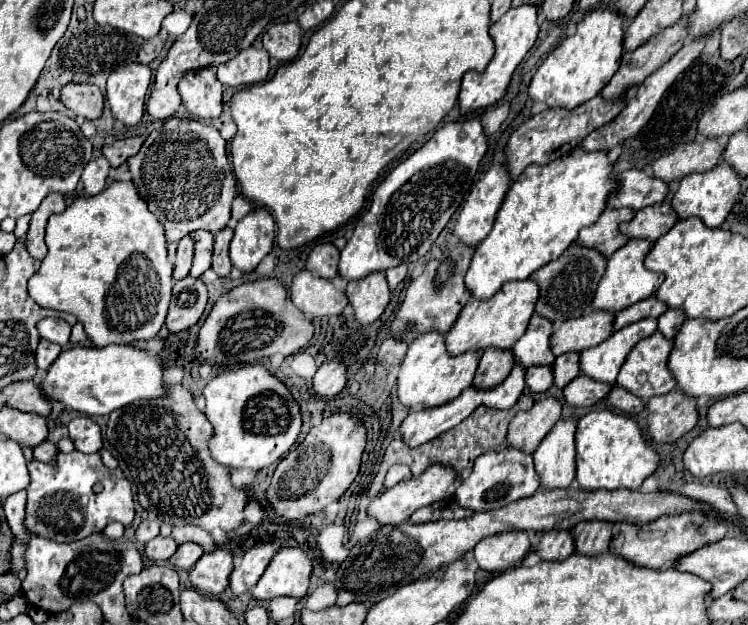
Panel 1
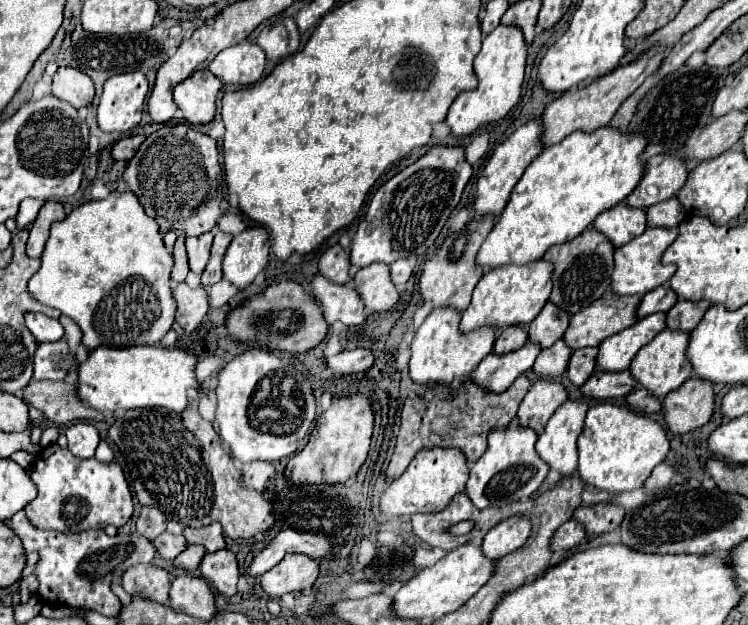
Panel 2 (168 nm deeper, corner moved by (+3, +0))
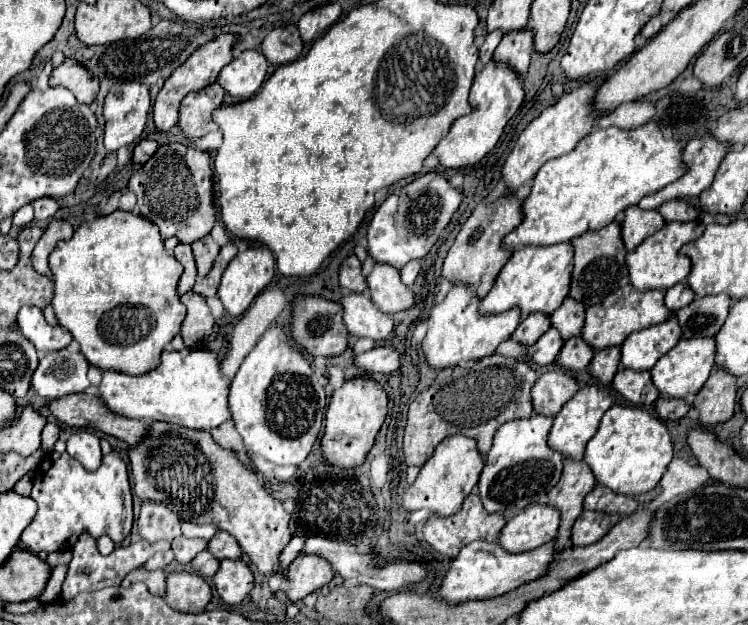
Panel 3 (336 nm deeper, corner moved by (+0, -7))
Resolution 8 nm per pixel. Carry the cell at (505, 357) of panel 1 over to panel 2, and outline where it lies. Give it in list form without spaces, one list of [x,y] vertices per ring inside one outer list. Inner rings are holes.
[[[507,327],[495,339],[493,353],[511,353],[513,349],[521,349],[527,343],[527,331],[523,327]]]

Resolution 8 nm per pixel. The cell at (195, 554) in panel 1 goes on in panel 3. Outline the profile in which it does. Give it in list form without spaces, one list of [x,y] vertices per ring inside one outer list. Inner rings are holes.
[[[204,550],[204,552],[200,552],[200,554],[190,562],[190,566],[192,566],[192,570],[194,570],[196,574],[200,574],[200,576],[204,576],[204,578],[212,578],[212,576],[216,574],[218,566],[220,566],[220,560],[216,560],[216,558],[212,556],[212,552]]]

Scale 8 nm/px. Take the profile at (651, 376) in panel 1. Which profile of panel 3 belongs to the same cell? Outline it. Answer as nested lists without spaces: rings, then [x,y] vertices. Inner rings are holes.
[[[682,338],[666,356],[662,356],[656,366],[650,370],[654,386],[660,390],[660,394],[668,394],[672,398],[694,398],[696,392],[704,386],[708,380],[716,354],[716,340],[714,338]]]

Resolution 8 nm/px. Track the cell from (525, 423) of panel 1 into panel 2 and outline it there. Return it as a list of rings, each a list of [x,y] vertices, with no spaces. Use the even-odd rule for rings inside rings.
[[[539,379],[533,383],[529,393],[517,411],[517,423],[521,427],[533,429],[537,435],[543,433],[549,417],[559,409],[561,403],[567,401],[567,391],[561,383]]]

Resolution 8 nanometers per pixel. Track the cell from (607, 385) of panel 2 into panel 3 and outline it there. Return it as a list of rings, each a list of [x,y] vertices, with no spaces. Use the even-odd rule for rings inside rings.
[[[620,370],[612,382],[612,386],[632,404],[636,406],[648,406],[654,404],[660,396],[658,388],[652,384],[650,372],[642,370]]]

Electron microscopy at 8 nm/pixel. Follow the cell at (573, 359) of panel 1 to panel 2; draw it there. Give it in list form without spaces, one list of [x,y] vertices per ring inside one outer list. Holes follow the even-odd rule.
[[[583,347],[571,353],[569,365],[567,365],[567,377],[573,385],[583,385],[589,375],[595,369],[595,357],[597,357],[597,347]]]

